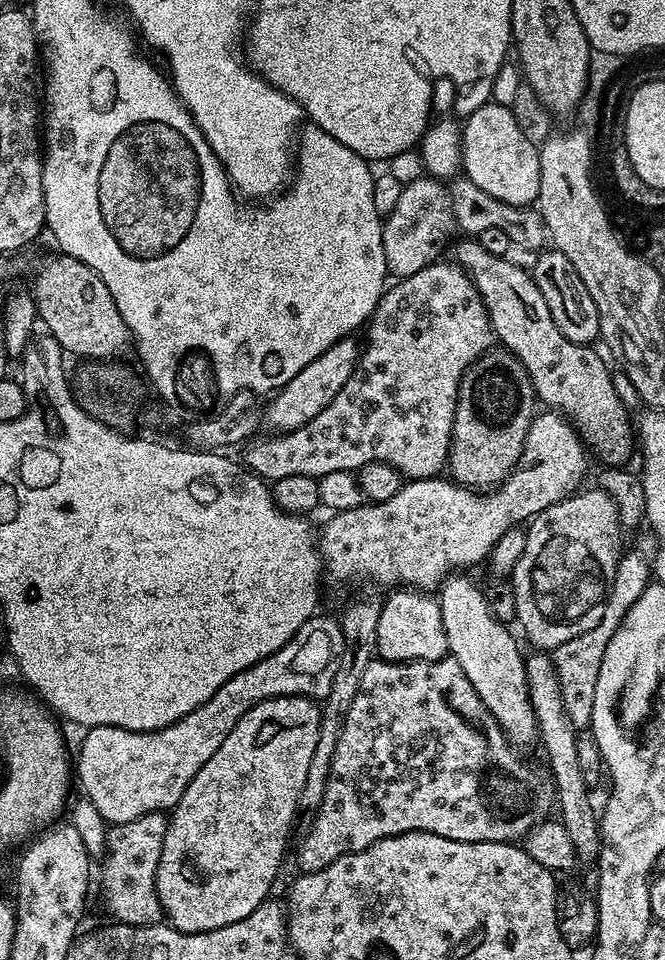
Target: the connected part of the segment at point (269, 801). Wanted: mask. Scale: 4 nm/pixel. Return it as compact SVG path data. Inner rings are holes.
M275 696L269 700L263 700L254 705L222 738L222 746L210 754L210 762L194 774L190 786L182 794L182 798L171 809L168 816L168 829L166 838L162 842L162 858L158 862L156 874L156 893L160 899L160 911L166 917L171 927L177 928L179 932L209 932L218 930L222 926L230 926L230 922L242 922L246 914L254 914L254 910L263 900L269 899L272 883L280 872L280 863L284 860L284 847L288 844L288 835L293 835L296 823L296 810L300 806L300 795L302 786L306 786L306 773L310 771L310 758L314 758L314 746L318 746L318 732L320 724L321 705L307 696Z

